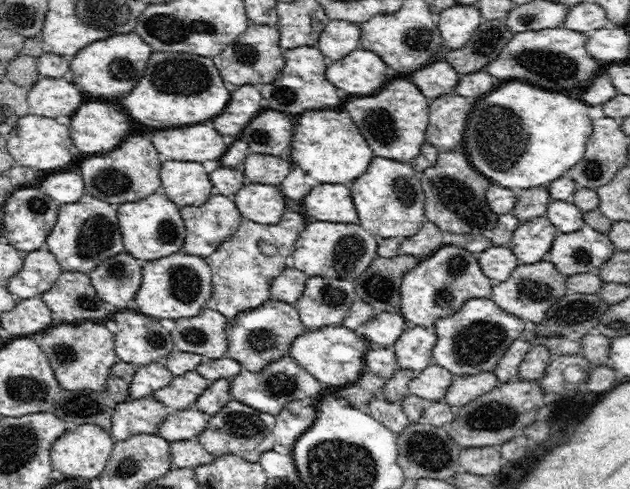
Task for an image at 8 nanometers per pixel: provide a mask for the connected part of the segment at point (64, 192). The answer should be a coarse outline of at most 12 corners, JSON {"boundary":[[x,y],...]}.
{"boundary":[[50,172],[41,188],[59,206],[76,203],[83,177]]}

